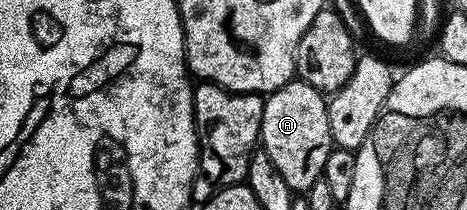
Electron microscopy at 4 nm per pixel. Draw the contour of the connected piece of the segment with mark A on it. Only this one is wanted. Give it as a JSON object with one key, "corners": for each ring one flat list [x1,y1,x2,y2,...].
{"corners":[[293,77,286,85,271,92,264,99,260,143,263,154,274,161,288,188,294,193,307,193,323,176,326,157,330,157,332,134,328,120,328,99,305,79]]}

